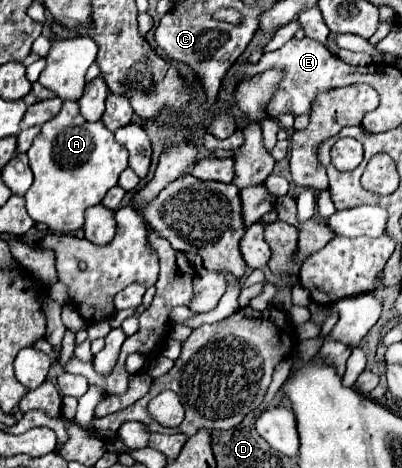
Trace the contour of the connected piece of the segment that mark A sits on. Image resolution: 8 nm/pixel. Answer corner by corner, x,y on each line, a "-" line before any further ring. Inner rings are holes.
64,102
62,110
58,116
54,116
50,122
42,126
42,132
34,138
30,150
30,168
34,172
34,184
26,192
26,210
28,216
34,222
46,224
52,232
56,234
70,234
80,228
84,228
84,212
90,206
96,206
102,202
104,194
118,184
120,172
128,166
128,152
122,148
116,140
114,134
102,124
102,122
88,122
80,114
78,102

